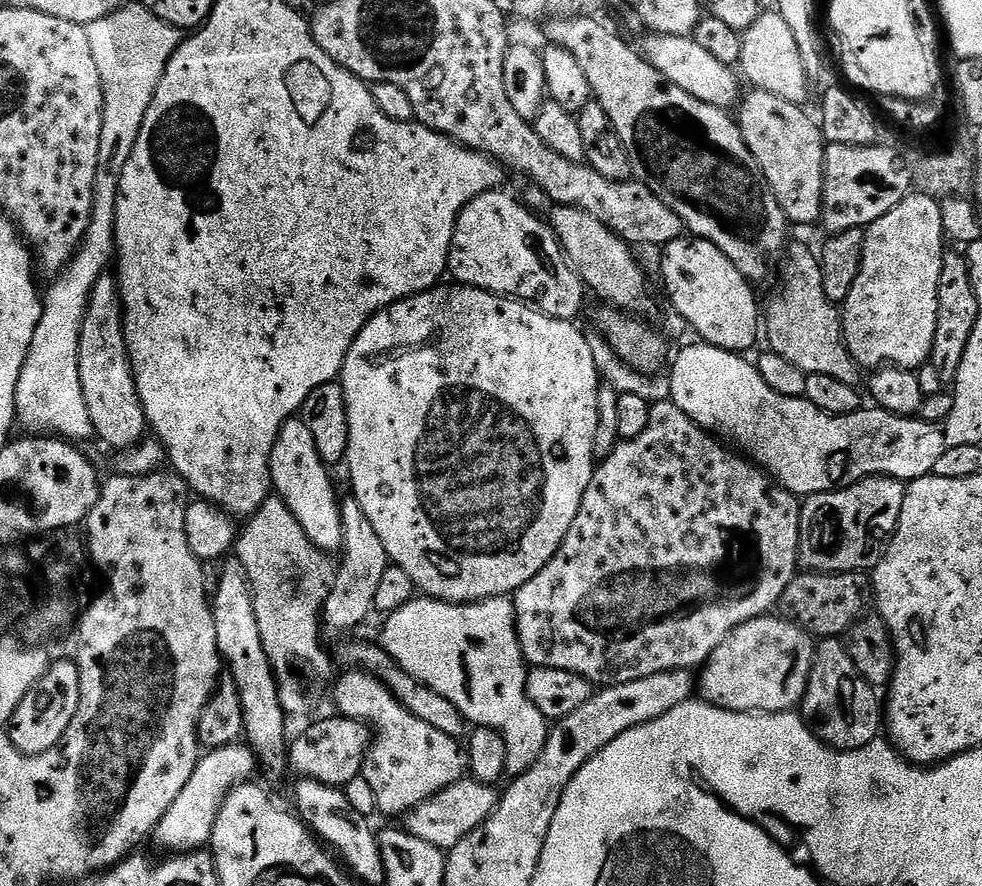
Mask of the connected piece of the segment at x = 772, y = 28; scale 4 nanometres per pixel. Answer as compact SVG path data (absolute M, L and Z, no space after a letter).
M775 10L761 11L758 22L742 33L740 41L742 50L738 72L745 81L748 79L752 83L753 89L761 88L770 94L778 94L778 98L786 98L786 102L805 103L809 73L801 60L798 44L794 42L794 34L790 26L786 26L786 18L782 18Z

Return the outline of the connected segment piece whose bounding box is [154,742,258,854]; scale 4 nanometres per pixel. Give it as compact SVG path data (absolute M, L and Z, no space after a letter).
M240 742L205 751L194 766L194 774L190 774L190 782L186 782L182 794L178 794L178 798L174 798L174 803L170 805L170 810L162 814L162 822L158 822L154 833L157 846L165 848L165 853L168 854L207 849L222 802L236 785L251 781L252 771L257 771L257 768L258 761L253 756L252 749Z

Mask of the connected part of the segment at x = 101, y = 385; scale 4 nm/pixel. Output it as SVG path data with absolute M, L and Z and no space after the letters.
M115 275L100 276L90 294L88 309L81 323L78 375L96 440L105 440L112 450L119 450L133 448L145 439L149 431L148 419L138 398L132 363L128 360L128 347L124 337L124 310Z

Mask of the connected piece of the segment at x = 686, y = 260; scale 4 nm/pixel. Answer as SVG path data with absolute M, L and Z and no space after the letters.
M682 234L674 242L665 244L662 249L664 257L660 260L660 272L664 275L664 288L668 291L671 311L682 314L689 329L697 332L699 339L705 344L713 344L727 352L747 353L747 348L756 344L756 335L762 332L762 308L756 305L756 296L752 293L753 285L744 275L714 246L714 242L706 242L691 234Z

